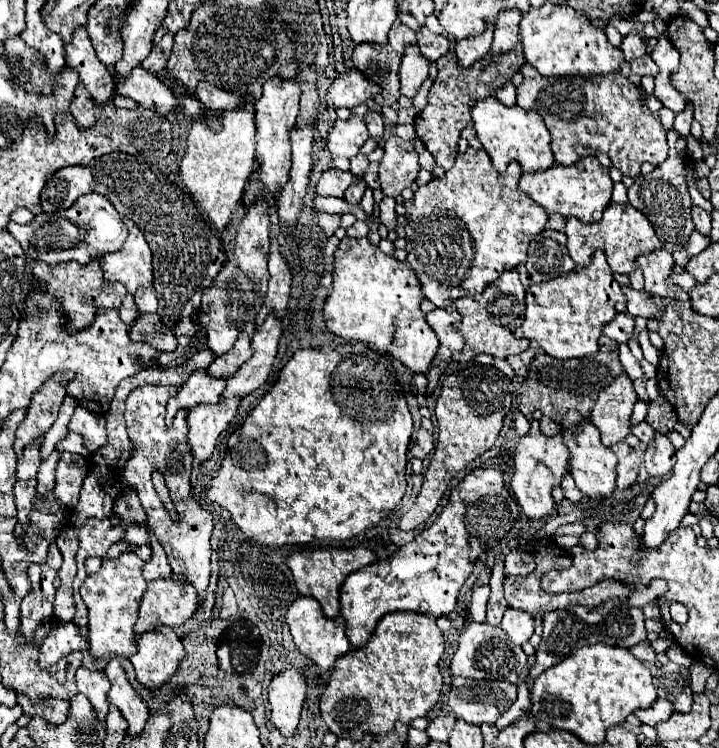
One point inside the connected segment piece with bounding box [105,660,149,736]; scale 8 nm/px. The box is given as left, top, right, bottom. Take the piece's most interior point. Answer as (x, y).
(121, 694)

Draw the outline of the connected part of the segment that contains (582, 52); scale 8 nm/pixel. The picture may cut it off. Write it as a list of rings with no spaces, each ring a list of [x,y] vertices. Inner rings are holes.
[[[545,2],[545,6],[541,6],[541,8],[531,8],[521,20],[519,36],[521,36],[525,60],[531,66],[535,66],[539,70],[539,74],[543,74],[543,76],[597,76],[597,74],[609,74],[609,72],[617,72],[621,68],[621,62],[625,60],[621,48],[615,48],[607,40],[605,30],[591,26],[585,14],[575,12],[569,6],[553,6],[553,4]]]

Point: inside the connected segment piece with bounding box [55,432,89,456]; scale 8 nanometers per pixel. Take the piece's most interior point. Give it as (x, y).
(72, 442)

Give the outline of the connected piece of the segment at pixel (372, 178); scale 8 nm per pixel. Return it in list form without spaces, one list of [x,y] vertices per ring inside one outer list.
[[[371,162],[369,164],[369,170],[365,172],[365,178],[363,178],[363,182],[369,186],[369,188],[379,188],[379,174],[377,174],[377,162]]]

